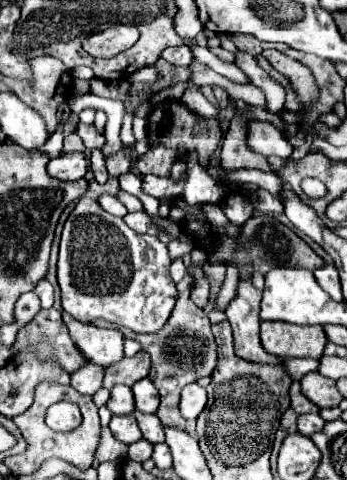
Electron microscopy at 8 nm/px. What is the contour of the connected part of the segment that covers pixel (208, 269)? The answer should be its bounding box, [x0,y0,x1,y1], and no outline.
[203,262,226,304]

